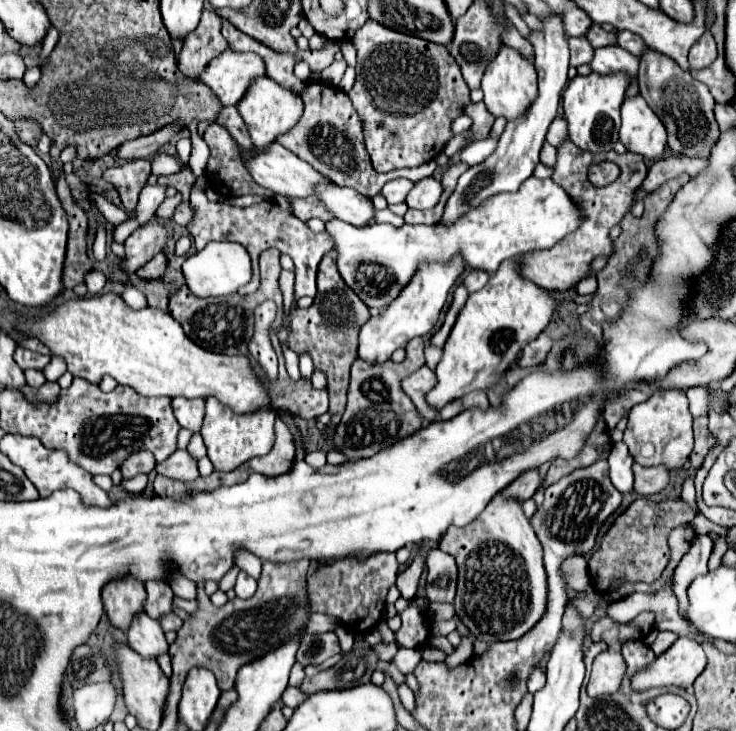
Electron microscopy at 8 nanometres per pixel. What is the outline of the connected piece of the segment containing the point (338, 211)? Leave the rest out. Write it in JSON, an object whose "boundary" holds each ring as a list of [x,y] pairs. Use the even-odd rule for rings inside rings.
{"boundary":[[[325,182],[315,186],[315,196],[331,212],[333,218],[351,222],[353,226],[363,226],[373,218],[371,200],[353,188],[343,188],[333,182]]]}

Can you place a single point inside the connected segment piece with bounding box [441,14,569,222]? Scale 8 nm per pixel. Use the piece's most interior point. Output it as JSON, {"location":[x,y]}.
{"location":[517,154]}

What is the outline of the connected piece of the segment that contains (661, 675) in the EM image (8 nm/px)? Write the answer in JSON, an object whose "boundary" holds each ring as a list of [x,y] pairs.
{"boundary":[[[679,638],[667,652],[663,652],[647,670],[637,672],[631,678],[635,690],[647,690],[657,686],[689,686],[705,670],[707,656],[693,638]]]}

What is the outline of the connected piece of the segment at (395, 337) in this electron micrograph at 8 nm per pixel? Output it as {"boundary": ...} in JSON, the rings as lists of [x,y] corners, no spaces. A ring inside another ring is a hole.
{"boundary":[[[453,258],[453,262],[447,264],[429,264],[421,266],[421,270],[413,276],[413,282],[405,286],[397,302],[391,302],[389,308],[385,308],[383,314],[377,318],[371,318],[359,332],[359,358],[369,364],[381,364],[391,358],[391,354],[397,348],[405,348],[407,342],[415,336],[427,336],[431,328],[437,324],[439,312],[447,300],[447,294],[455,280],[461,276],[465,266]]]}

